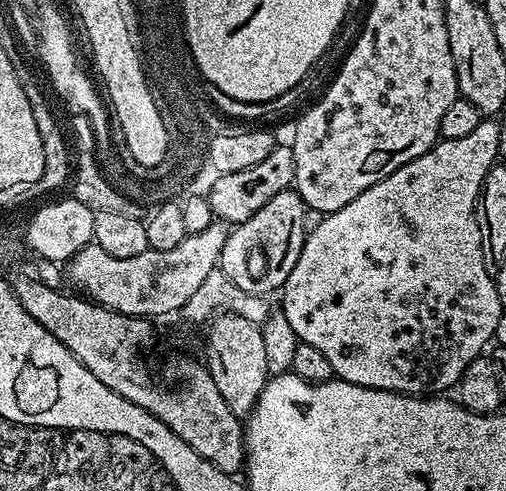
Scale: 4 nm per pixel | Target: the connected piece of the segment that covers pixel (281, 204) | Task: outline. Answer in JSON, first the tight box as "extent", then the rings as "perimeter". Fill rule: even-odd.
{"extent":[218,190,305,296],"perimeter":[[[288,190],[269,198],[253,218],[244,224],[234,225],[228,231],[227,241],[219,255],[218,267],[241,290],[252,292],[255,296],[263,296],[274,290],[282,289],[289,278],[293,266],[303,249],[305,227],[303,228],[303,212],[305,205],[298,192]]]}

